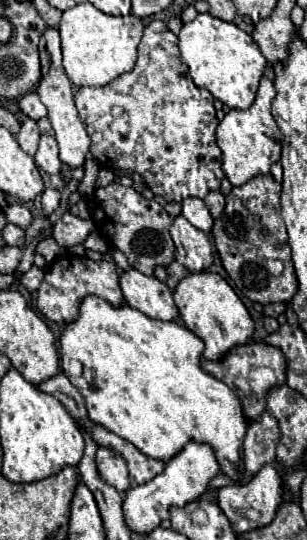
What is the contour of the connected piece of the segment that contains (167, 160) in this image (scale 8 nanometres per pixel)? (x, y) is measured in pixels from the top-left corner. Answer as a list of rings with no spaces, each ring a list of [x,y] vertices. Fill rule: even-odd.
[[[151,21],[145,27],[133,71],[119,75],[103,87],[81,87],[75,93],[75,105],[91,137],[91,155],[101,167],[139,173],[147,187],[165,201],[181,203],[185,197],[203,199],[209,191],[219,191],[225,173],[221,169],[221,149],[215,143],[217,117],[213,95],[193,83],[179,55],[177,35],[167,29],[165,21]]]

